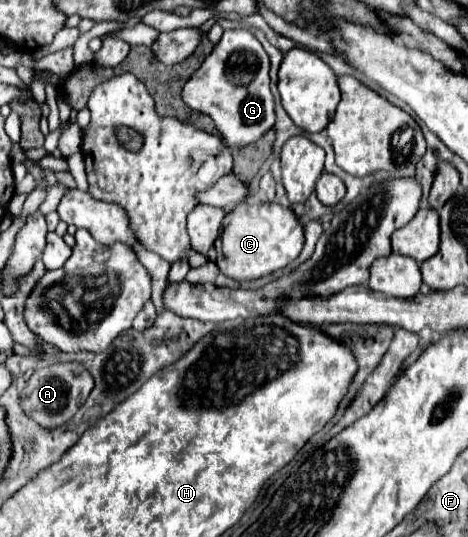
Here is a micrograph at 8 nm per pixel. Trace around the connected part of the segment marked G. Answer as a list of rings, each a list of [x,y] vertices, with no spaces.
[[[243,28],[225,30],[221,42],[185,84],[183,100],[189,108],[211,116],[229,150],[243,150],[255,144],[275,124],[269,90],[269,56],[261,42]]]

